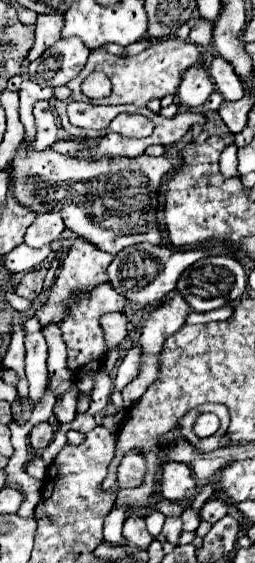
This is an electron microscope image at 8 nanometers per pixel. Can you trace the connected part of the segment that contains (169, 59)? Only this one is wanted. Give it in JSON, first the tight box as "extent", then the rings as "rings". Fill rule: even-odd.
{"extent":[54,38,200,140],"rings":[[[178,38],[156,40],[148,50],[140,52],[138,56],[128,56],[128,58],[112,56],[112,54],[108,54],[104,48],[92,50],[86,68],[80,72],[78,78],[74,78],[74,80],[68,84],[68,88],[72,90],[72,96],[66,98],[66,100],[56,100],[56,104],[54,104],[56,114],[58,114],[58,120],[60,120],[60,126],[68,132],[68,136],[72,136],[72,138],[76,138],[76,140],[100,138],[100,136],[104,136],[104,134],[98,134],[98,132],[92,132],[92,130],[82,130],[82,128],[76,128],[76,126],[72,126],[72,124],[68,122],[68,118],[66,118],[66,106],[68,106],[70,102],[86,101],[97,105],[134,104],[135,106],[145,107],[148,100],[152,100],[152,98],[164,98],[166,94],[174,94],[174,92],[177,92],[184,70],[190,68],[192,64],[196,64],[198,60],[200,60],[200,50],[198,50],[194,44],[184,42],[184,40],[178,40]],[[94,70],[102,70],[104,74],[110,74],[112,94],[110,94],[108,98],[95,100],[89,99],[82,94],[80,84],[82,84],[82,80],[84,80],[90,72],[94,72]]]}

